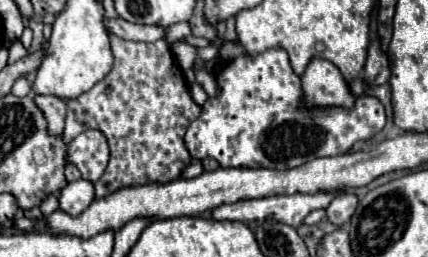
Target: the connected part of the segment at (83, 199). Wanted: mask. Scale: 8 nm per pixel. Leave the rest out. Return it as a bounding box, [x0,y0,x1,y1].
[60,178,94,214]

